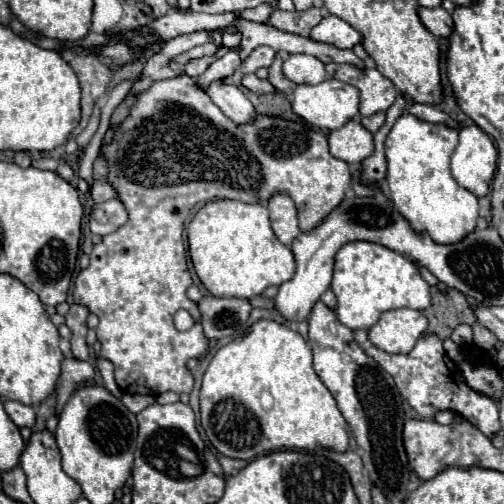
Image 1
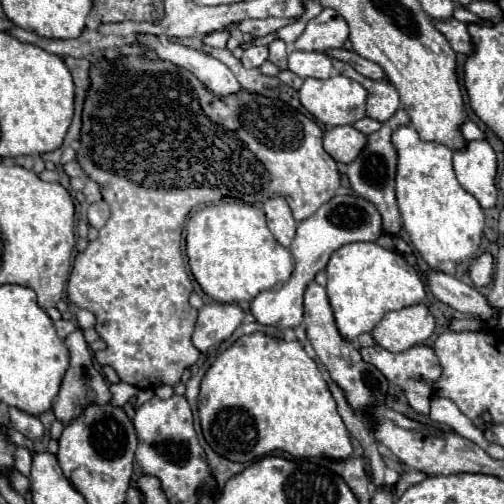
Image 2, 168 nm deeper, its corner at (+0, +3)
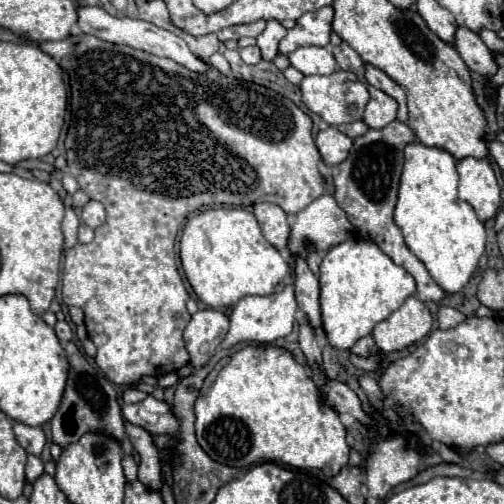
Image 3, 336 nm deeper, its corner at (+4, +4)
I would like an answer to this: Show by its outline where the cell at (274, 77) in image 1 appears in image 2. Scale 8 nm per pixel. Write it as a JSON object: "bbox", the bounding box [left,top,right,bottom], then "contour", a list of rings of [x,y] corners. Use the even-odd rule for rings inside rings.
{"bbox":[268,39,288,69],"contour":[[[274,39],[272,43],[268,43],[268,51],[270,51],[270,61],[276,63],[280,69],[286,69],[286,55],[288,55],[288,47],[282,39]]]}

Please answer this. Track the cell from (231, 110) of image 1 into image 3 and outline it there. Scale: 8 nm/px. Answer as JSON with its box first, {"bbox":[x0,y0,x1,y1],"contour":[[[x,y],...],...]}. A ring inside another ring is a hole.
{"bbox":[78,6,212,74],"contour":[[[82,6],[78,8],[78,26],[84,34],[90,34],[90,36],[96,36],[100,40],[106,40],[110,44],[128,44],[136,50],[144,50],[148,54],[154,54],[154,56],[164,56],[164,58],[170,58],[182,66],[186,66],[188,70],[192,72],[198,72],[198,74],[204,74],[208,72],[208,68],[212,68],[210,64],[206,64],[202,58],[194,56],[188,48],[188,44],[184,44],[184,40],[164,28],[158,28],[150,22],[144,22],[144,20],[134,20],[134,18],[126,18],[126,16],[112,16],[108,14],[106,10],[98,8],[98,6]]]}

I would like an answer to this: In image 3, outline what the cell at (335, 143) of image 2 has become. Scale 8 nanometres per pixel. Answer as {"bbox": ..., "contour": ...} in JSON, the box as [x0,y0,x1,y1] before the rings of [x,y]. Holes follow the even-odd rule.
{"bbox":[316,126,352,166],"contour":[[[328,126],[326,130],[318,132],[316,146],[318,146],[324,162],[328,166],[334,166],[334,164],[340,164],[348,158],[348,152],[352,148],[352,138],[344,136],[344,132],[340,132],[338,128]]]}

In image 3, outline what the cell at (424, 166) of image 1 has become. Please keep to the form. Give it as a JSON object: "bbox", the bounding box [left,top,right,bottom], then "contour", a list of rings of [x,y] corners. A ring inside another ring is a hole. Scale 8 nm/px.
{"bbox":[394,142,486,292],"contour":[[[420,142],[406,144],[394,222],[400,226],[406,246],[424,262],[430,276],[446,292],[460,292],[470,280],[486,246],[486,230],[474,208],[458,198],[458,172],[454,156]]]}

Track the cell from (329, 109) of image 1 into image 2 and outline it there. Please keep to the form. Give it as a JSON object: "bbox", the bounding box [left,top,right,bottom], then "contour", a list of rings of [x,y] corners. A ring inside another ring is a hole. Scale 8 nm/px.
{"bbox":[300,75,366,125],"contour":[[[336,75],[330,79],[304,79],[304,85],[300,87],[300,101],[302,105],[324,125],[352,125],[358,119],[366,117],[366,89],[344,75]]]}

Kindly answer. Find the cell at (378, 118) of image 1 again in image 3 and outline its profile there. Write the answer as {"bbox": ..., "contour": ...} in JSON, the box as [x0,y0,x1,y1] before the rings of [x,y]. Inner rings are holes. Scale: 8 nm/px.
{"bbox":[338,120,368,138],"contour":[[[358,120],[358,122],[350,122],[350,124],[340,124],[338,130],[348,134],[350,138],[356,138],[356,136],[362,136],[364,132],[368,132],[368,126],[362,120]]]}

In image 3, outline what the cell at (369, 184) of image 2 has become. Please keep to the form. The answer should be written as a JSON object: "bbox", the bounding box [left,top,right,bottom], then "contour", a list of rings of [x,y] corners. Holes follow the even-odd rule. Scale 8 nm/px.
{"bbox":[332,120,446,302],"contour":[[[394,120],[392,124],[378,130],[368,130],[364,136],[354,138],[348,158],[342,164],[332,166],[332,176],[336,184],[334,198],[340,204],[340,208],[348,214],[350,222],[356,226],[362,238],[370,238],[374,244],[380,246],[384,254],[388,254],[398,266],[404,266],[414,276],[416,292],[420,300],[440,302],[446,296],[446,292],[432,280],[432,276],[428,276],[428,270],[424,268],[424,264],[404,244],[404,236],[394,222],[398,180],[400,180],[402,164],[404,164],[404,146],[412,142],[414,138],[416,136],[408,128],[408,124],[400,120]]]}

